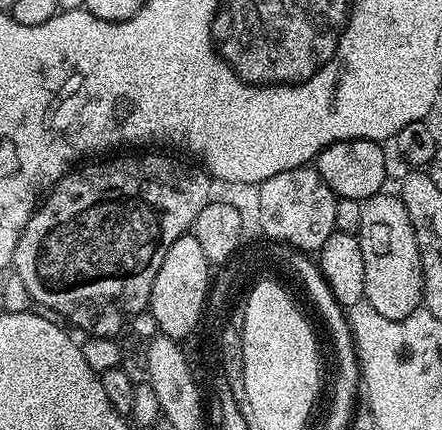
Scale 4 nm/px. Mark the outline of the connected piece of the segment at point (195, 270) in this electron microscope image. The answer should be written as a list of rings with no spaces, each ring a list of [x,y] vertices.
[[[194,234],[183,235],[173,245],[169,245],[169,253],[165,253],[165,261],[161,261],[161,269],[157,269],[157,277],[153,281],[149,315],[155,318],[158,330],[170,339],[180,341],[186,339],[191,331],[196,330],[195,316],[202,303],[203,289],[208,283],[210,267],[205,265],[205,253],[201,244],[195,240]]]

